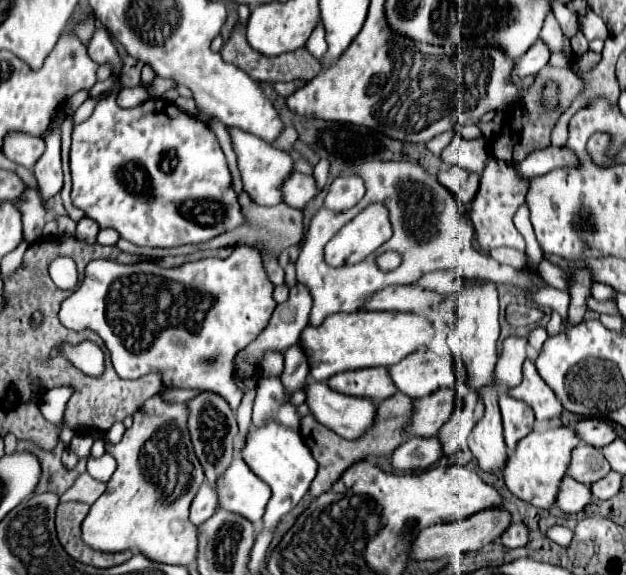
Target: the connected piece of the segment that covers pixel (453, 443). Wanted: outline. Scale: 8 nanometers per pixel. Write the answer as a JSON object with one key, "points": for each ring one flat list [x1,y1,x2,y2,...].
{"points":[[457,384,455,390,463,406,453,412,449,422,445,422,445,426,441,426,437,434,443,456,451,456,461,450,467,442,471,426,475,426,475,422,479,422,479,418,483,416,483,402,479,402,479,396,473,390,468,390,461,384]]}

